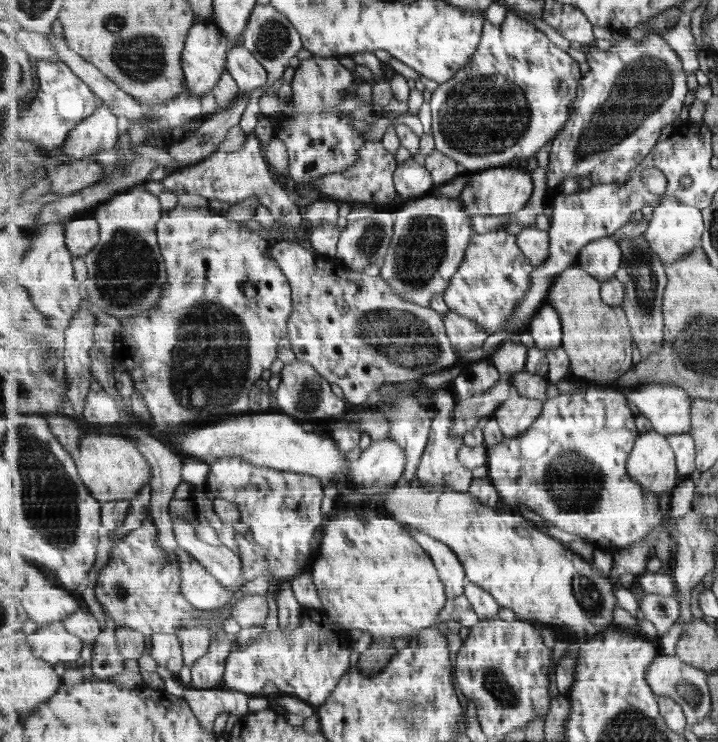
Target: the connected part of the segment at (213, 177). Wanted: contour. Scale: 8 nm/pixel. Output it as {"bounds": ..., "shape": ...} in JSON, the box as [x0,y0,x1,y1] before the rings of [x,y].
{"bounds":[161,132,310,237],"shape":[[[251,132],[246,136],[239,151],[217,151],[201,161],[199,165],[180,170],[172,176],[165,177],[161,182],[165,190],[175,194],[199,194],[210,200],[215,199],[231,205],[237,204],[251,195],[257,195],[261,199],[261,204],[271,211],[282,227],[286,227],[286,231],[289,231],[292,236],[307,237],[310,229],[303,219],[303,214],[294,207],[293,196],[285,192],[283,188],[277,187],[273,182],[270,169],[263,146],[261,146],[261,140],[254,132]]]}

